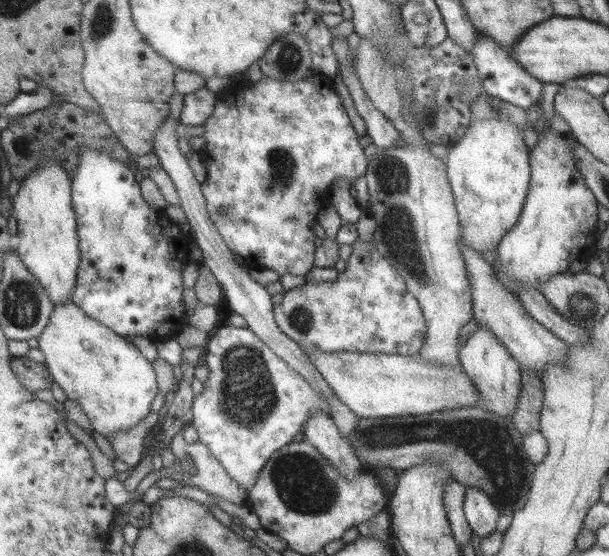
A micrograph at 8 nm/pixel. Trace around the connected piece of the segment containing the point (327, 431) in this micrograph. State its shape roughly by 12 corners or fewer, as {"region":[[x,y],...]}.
{"region":[[313,413],[305,441],[342,475],[364,464],[327,413]]}

